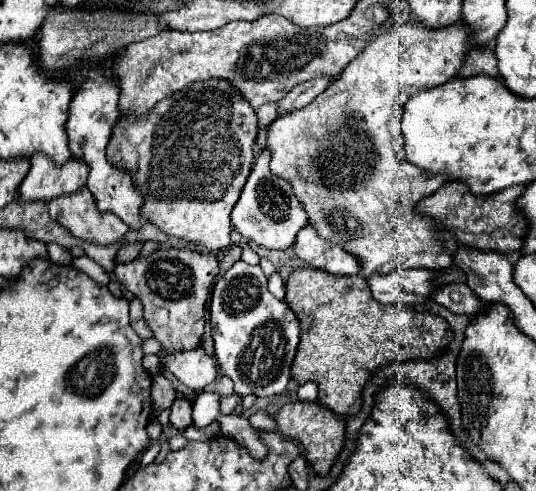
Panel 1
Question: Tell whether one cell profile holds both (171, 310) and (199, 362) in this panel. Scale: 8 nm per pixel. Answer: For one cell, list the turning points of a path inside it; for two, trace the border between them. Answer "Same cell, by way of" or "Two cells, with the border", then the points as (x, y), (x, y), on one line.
Two cells, with the border (154, 338), (157, 339), (166, 350), (194, 350), (195, 348), (198, 348), (201, 345)

